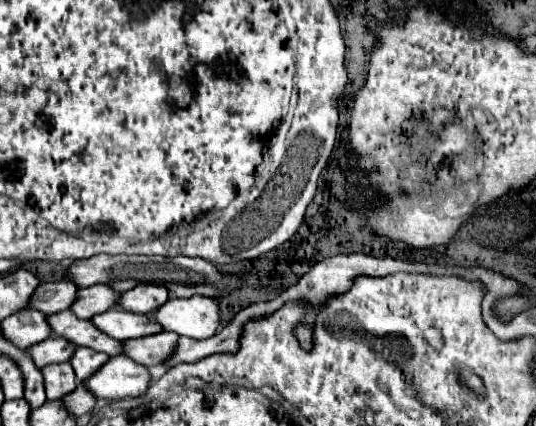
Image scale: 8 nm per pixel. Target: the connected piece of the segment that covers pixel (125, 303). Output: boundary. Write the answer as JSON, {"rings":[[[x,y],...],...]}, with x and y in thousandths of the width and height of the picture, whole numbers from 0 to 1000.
{"rings":[[[256,669],[252,678],[226,688],[222,721],[229,730],[278,739],[293,730],[315,697],[319,688],[315,678],[308,678],[308,669]]]}

